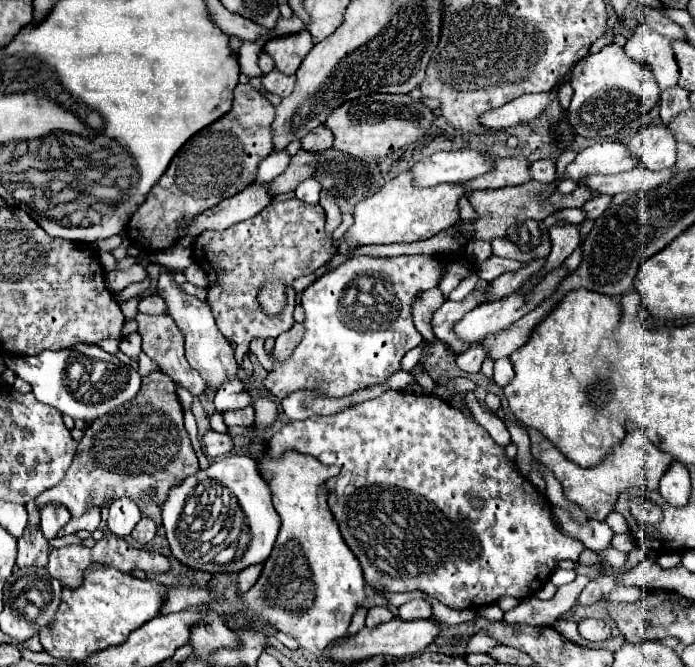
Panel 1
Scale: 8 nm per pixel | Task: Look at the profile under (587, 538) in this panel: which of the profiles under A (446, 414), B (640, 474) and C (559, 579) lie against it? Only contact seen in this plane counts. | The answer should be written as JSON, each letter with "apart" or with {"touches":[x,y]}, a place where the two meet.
{"A":{"touches":[563,529]},"B":{"touches":[596,519]},"C":"apart"}

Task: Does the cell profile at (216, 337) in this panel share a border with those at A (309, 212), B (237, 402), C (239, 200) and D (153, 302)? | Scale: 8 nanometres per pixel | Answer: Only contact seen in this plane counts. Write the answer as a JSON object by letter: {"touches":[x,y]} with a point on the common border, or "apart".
{"A":{"touches":[215,322]},"B":{"touches":[226,382]},"C":"apart","D":{"touches":[163,300]}}

